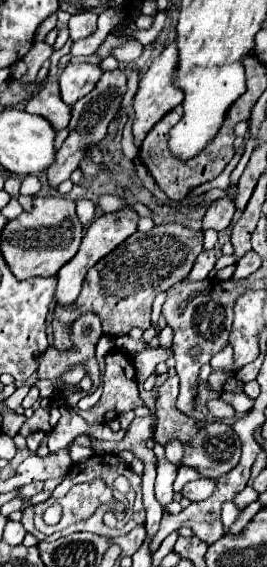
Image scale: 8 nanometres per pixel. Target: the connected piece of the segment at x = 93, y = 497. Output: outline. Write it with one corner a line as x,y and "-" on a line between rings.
92,480
92,482
84,482
84,484
76,484
72,486
72,490
60,498
60,506
62,506
62,518
56,526
48,526
42,516
44,510
48,508
48,504
36,504
36,516
34,516
34,524
36,528
50,536
55,532
60,532
64,528
68,528
74,522
82,522
86,518
90,518
98,506
108,504
114,512
122,512
124,504
118,502
112,494
112,490
102,482
102,480

